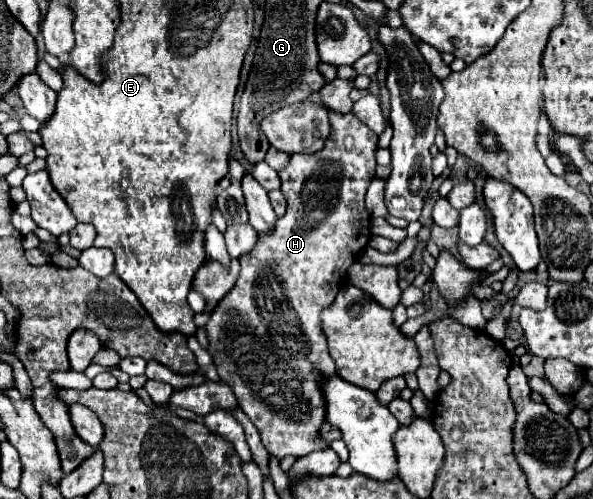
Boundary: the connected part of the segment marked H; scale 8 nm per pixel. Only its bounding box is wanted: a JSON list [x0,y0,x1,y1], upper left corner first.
[205,111,379,459]

